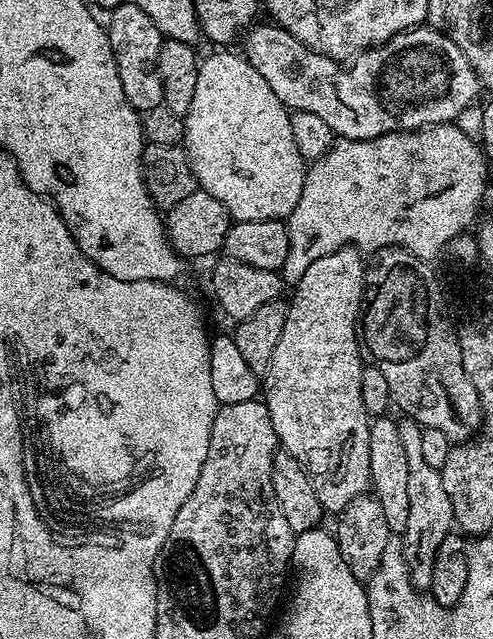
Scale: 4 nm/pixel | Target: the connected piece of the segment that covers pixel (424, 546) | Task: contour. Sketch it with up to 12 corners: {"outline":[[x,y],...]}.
{"outline":[[421,425],[397,429],[407,449],[407,526],[411,582],[431,586],[435,554],[454,527],[440,471],[423,459]]}

